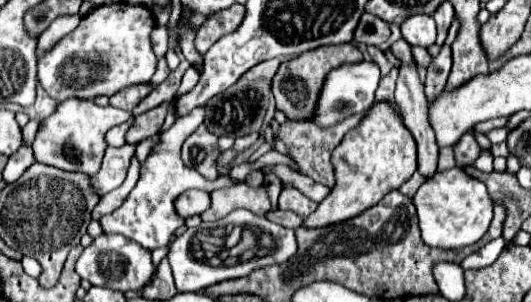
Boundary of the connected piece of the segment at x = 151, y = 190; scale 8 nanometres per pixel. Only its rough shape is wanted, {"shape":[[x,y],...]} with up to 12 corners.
{"shape":[[204,107],[180,117],[150,149],[140,179],[104,233],[164,247],[184,219],[180,193],[208,183],[182,163],[180,147],[204,121]]}

